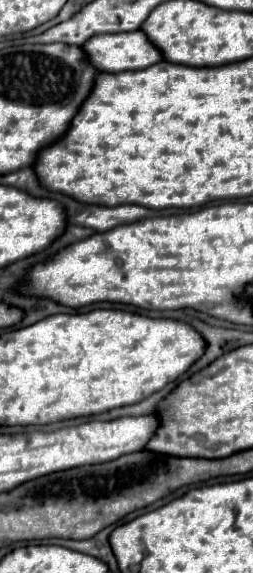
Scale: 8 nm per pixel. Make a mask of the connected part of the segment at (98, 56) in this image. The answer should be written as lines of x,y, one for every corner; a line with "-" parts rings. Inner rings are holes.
137,32
123,34
99,34
89,38
83,46
91,54
91,62
105,72
123,72
123,70
143,70
161,62
161,52
151,46
149,38

